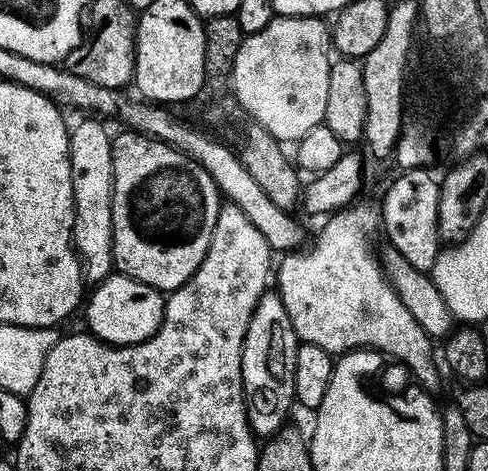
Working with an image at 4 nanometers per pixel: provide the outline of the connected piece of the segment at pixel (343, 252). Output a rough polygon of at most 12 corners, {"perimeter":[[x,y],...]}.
{"perimeter":[[353,202],[279,260],[300,343],[371,349],[435,392],[433,340],[388,283]]}

